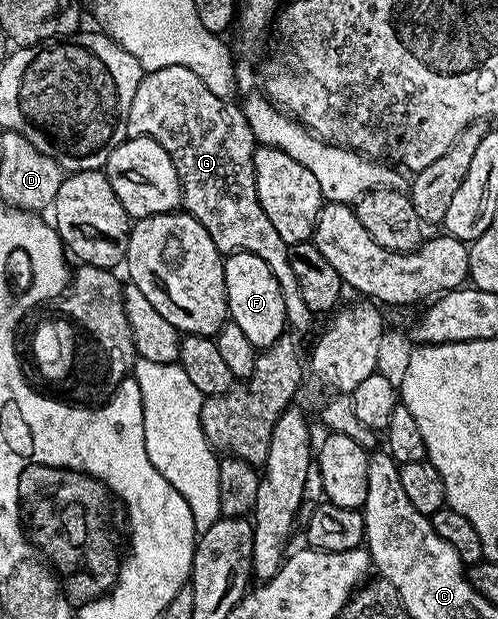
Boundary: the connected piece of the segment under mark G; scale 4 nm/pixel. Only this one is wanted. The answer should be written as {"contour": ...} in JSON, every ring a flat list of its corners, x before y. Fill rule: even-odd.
{"contour":[[169,65,165,69,148,71,144,74,141,85,137,85,137,94,133,97,133,105,129,105,129,121,127,134,130,138,149,137,169,153,173,165,179,174,179,184,183,186,183,202,186,214,193,216,213,237,213,245,221,253,244,251,253,253,273,269,273,277,281,285,281,293,285,297,285,313,287,327,296,332,303,331,310,325,313,313,309,305,305,305,301,293,297,289,297,277,293,277,293,265,289,265,287,253,289,245,281,241,277,229,273,229,269,217,265,217,265,209,261,209,261,201,257,197,253,157,255,156,255,134,249,129,249,121,245,121,242,106,217,97,217,93,209,93,205,81,193,73,193,69,185,69,185,65]]}

